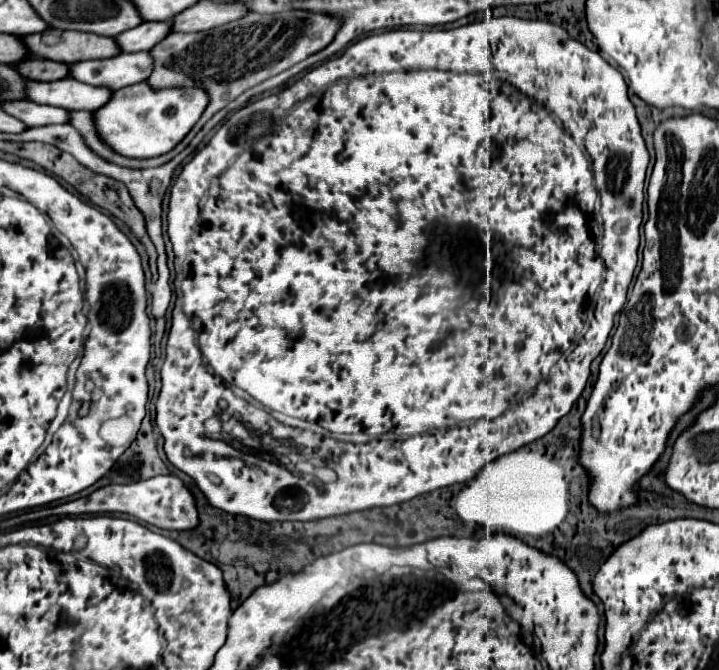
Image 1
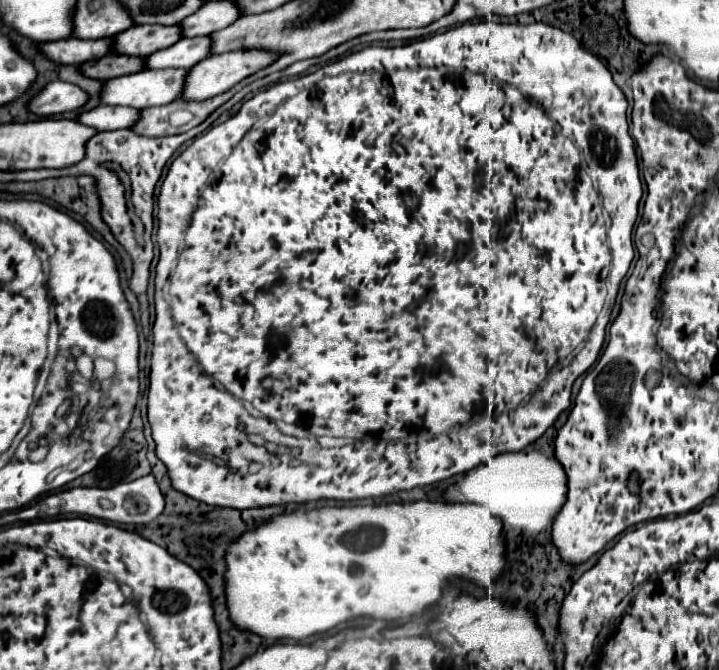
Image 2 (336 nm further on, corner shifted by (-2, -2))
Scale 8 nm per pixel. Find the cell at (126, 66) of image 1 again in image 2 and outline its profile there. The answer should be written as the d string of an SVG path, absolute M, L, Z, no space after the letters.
M181 38L169 48L157 50L145 58L147 70L163 70L163 68L193 68L197 62L207 58L209 54L209 38Z

